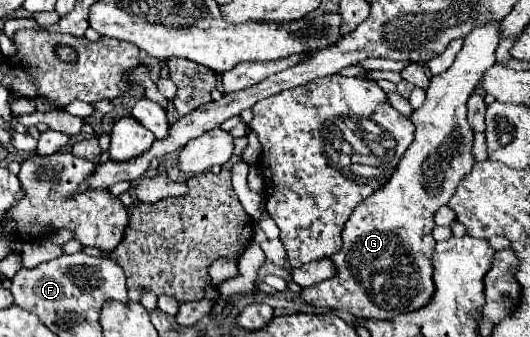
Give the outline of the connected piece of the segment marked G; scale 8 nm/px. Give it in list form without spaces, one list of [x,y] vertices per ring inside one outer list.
[[[492,21],[484,27],[476,27],[474,33],[470,33],[464,39],[464,47],[456,55],[452,67],[440,75],[430,77],[430,87],[426,89],[426,101],[410,117],[410,121],[416,127],[414,141],[402,155],[402,161],[398,163],[398,169],[394,169],[390,181],[386,181],[386,185],[382,185],[378,191],[374,191],[374,195],[366,197],[366,201],[362,201],[362,205],[354,209],[342,231],[342,249],[338,253],[332,253],[332,257],[328,257],[336,267],[336,277],[316,283],[314,287],[304,287],[300,297],[306,303],[320,309],[344,309],[356,317],[394,319],[396,315],[420,309],[430,301],[434,293],[434,281],[432,281],[434,269],[430,259],[434,249],[434,239],[432,239],[434,213],[440,207],[448,205],[460,179],[464,179],[472,171],[474,159],[470,149],[472,149],[474,131],[466,121],[466,101],[472,95],[474,87],[480,83],[484,71],[494,65],[494,51],[500,43],[498,31],[500,31],[498,21]]]

